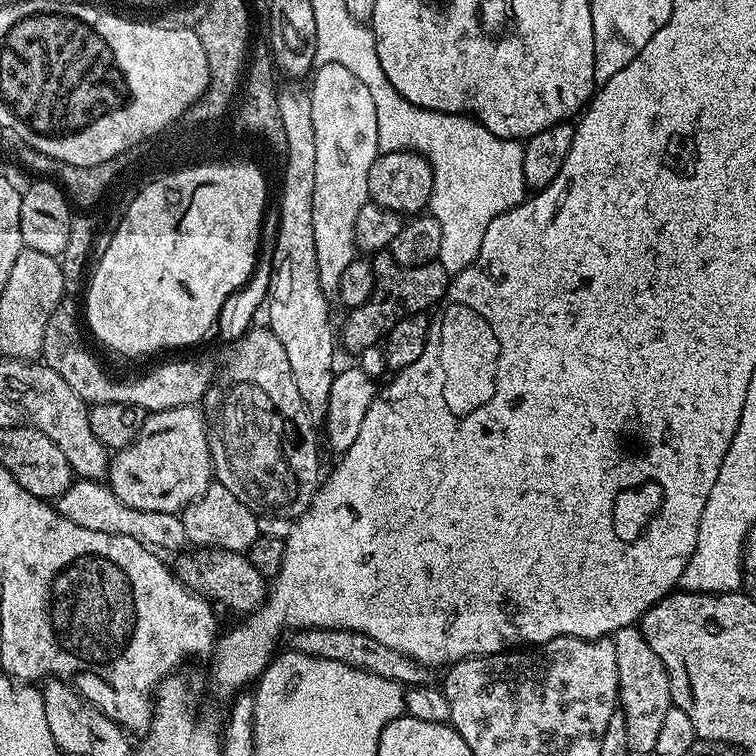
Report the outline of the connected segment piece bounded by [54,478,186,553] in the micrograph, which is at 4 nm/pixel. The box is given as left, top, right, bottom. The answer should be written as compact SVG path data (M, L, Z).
M73 479L70 487L61 496L56 497L54 507L66 518L70 518L70 522L86 526L86 530L134 538L134 542L142 542L147 548L159 550L161 553L176 552L186 544L184 527L177 513L155 513L153 510L135 509L122 502L112 493L107 483L99 480Z

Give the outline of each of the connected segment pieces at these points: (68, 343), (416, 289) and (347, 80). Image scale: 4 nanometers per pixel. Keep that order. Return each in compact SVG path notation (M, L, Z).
M57 310L46 322L45 337L42 338L40 356L82 398L84 403L93 404L134 404L149 413L180 408L184 405L199 405L208 393L214 379L214 368L202 361L180 360L177 364L160 364L149 376L140 376L133 384L119 384L104 373L104 368L88 353L76 320L65 310Z
M386 250L375 253L371 257L371 262L376 279L374 290L370 298L366 298L362 306L351 309L344 320L342 344L343 347L345 344L353 354L359 354L367 347L379 345L388 331L398 322L402 322L402 318L419 316L435 309L444 299L450 283L450 273L439 262L407 268L394 262L394 258Z
M324 62L311 73L312 88L310 95L312 98L312 117L314 118L314 198L312 199L312 209L314 210L314 250L318 254L318 274L324 287L325 293L332 294L340 287L340 279L350 266L350 262L357 259L358 249L356 247L356 219L364 204L369 203L368 179L370 178L370 166L374 166L377 155L380 152L378 142L378 110L374 110L374 98L370 98L370 90L366 90L365 84L350 74L346 66L338 66L336 62Z

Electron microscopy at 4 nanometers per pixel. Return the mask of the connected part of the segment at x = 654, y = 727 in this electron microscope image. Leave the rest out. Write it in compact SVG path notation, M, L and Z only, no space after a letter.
M639 627L618 630L611 639L614 642L614 654L618 658L618 708L626 718L627 746L633 755L651 755L656 749L659 731L662 730L662 718L666 718L666 710L674 707L666 666L662 666L662 658L650 650L650 642L646 642Z

